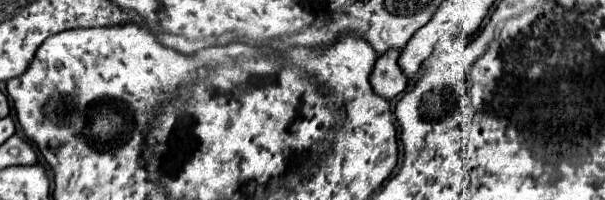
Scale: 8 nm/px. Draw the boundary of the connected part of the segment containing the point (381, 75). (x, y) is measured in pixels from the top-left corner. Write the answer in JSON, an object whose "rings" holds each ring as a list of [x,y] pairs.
{"rings":[[[388,51],[386,55],[380,55],[370,73],[370,85],[372,85],[374,93],[384,99],[396,97],[406,87],[406,77],[396,63],[398,55],[400,55],[400,51]]]}

